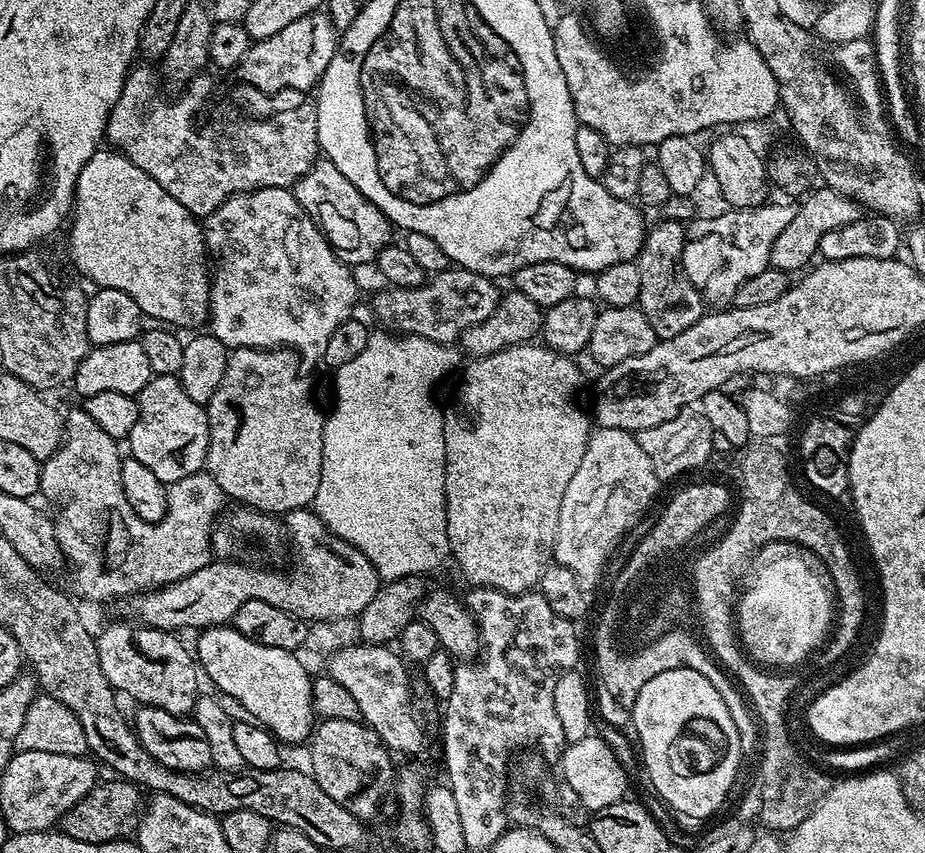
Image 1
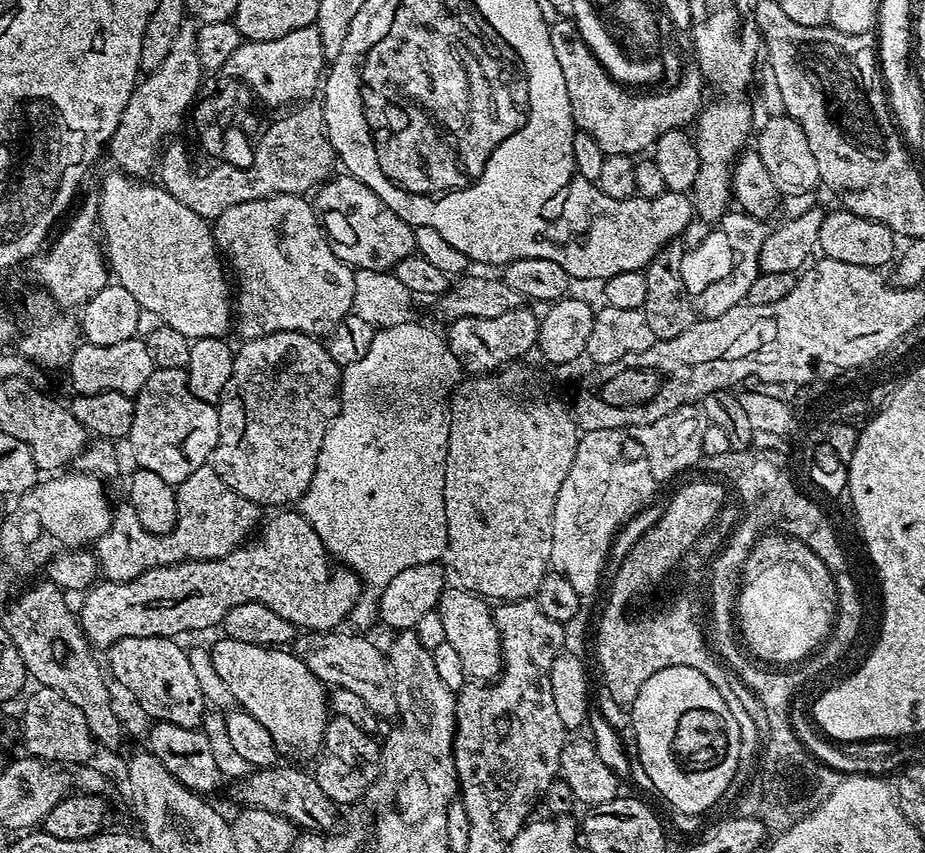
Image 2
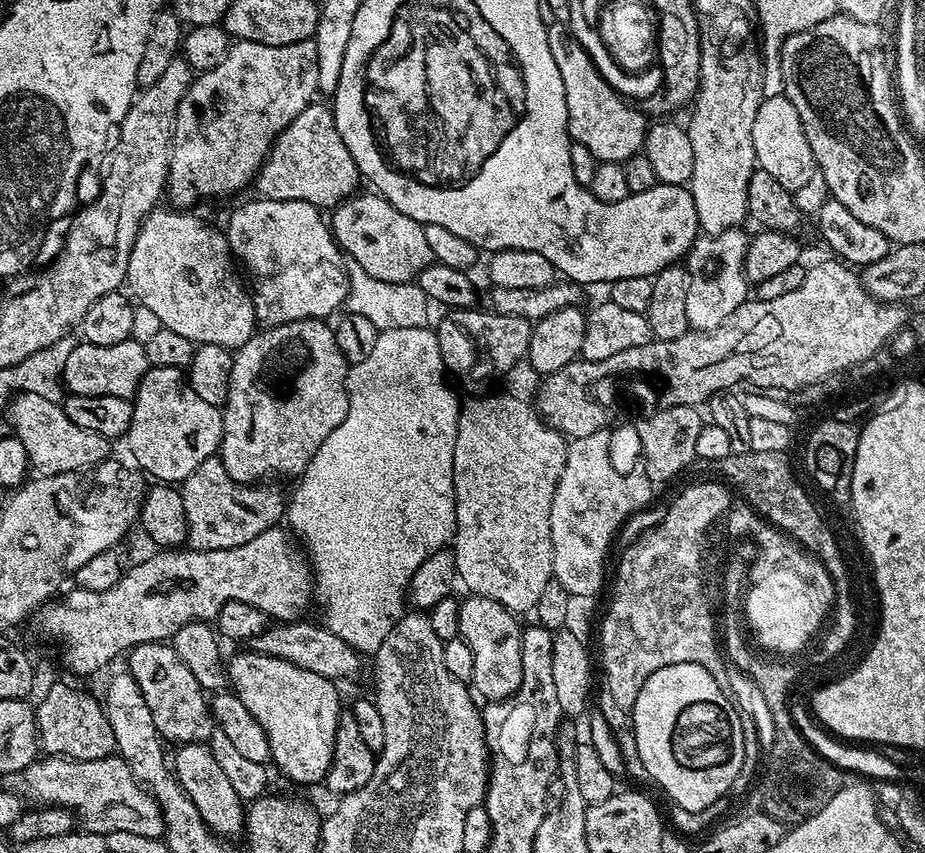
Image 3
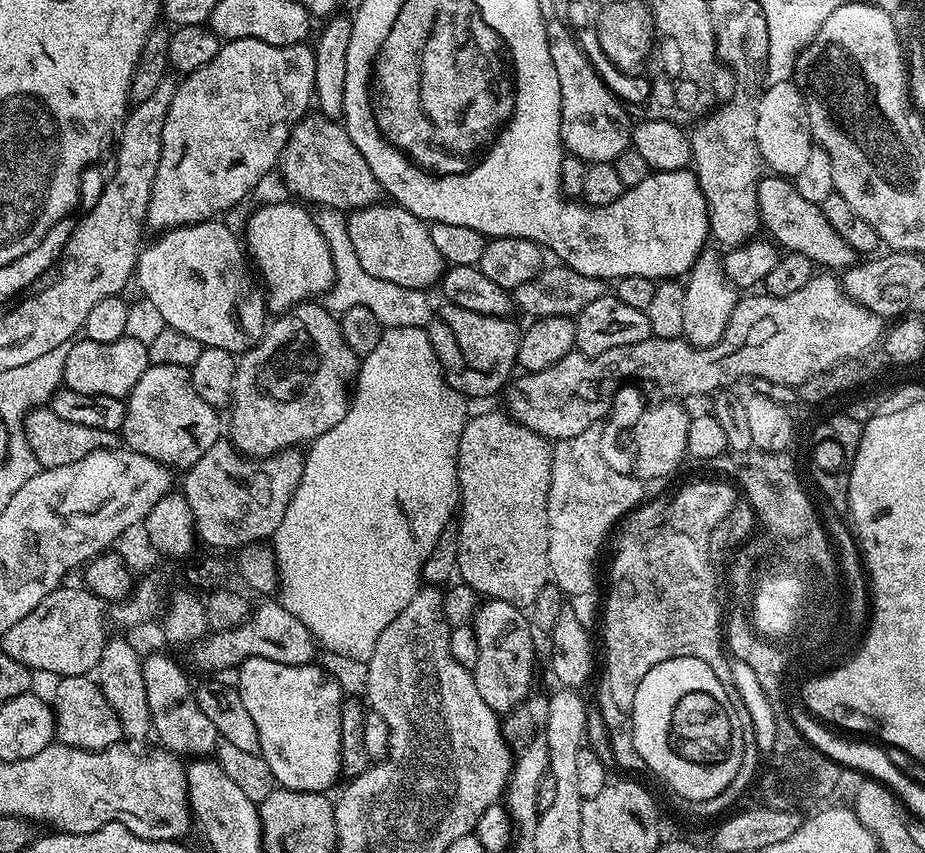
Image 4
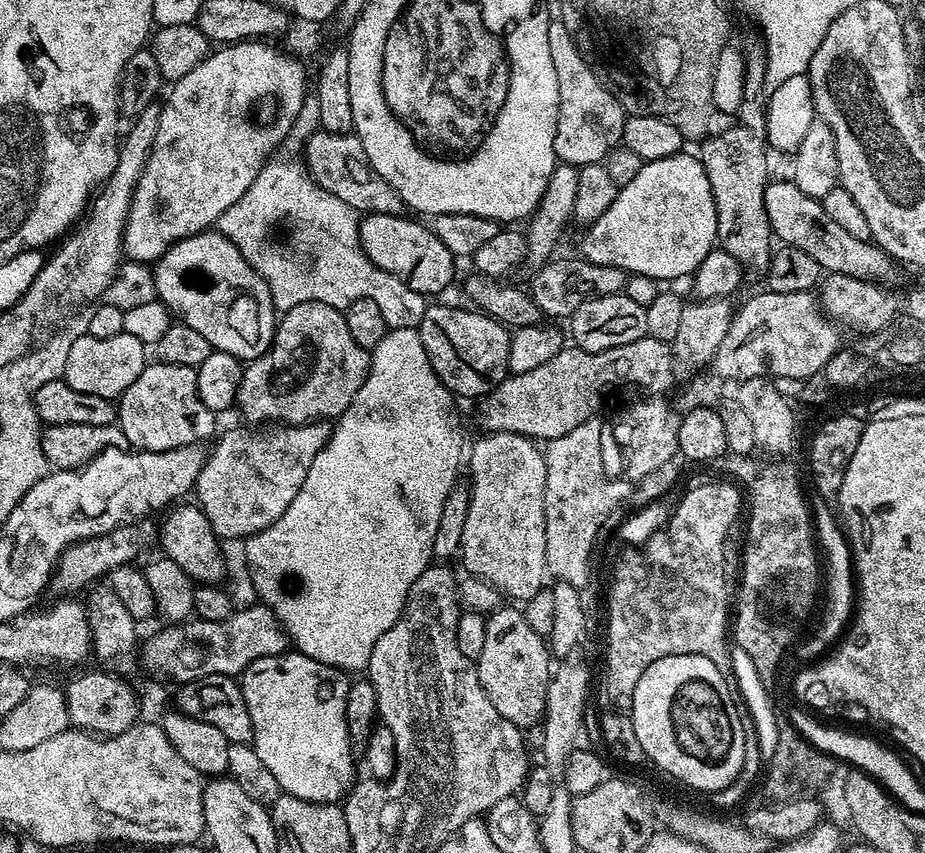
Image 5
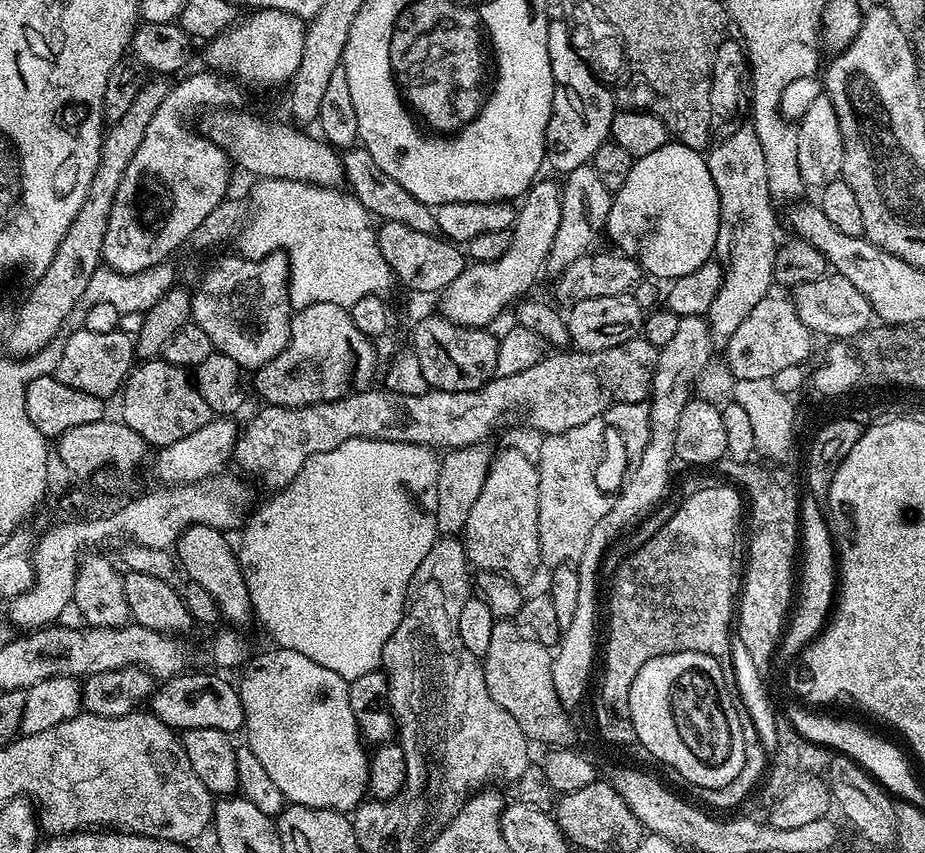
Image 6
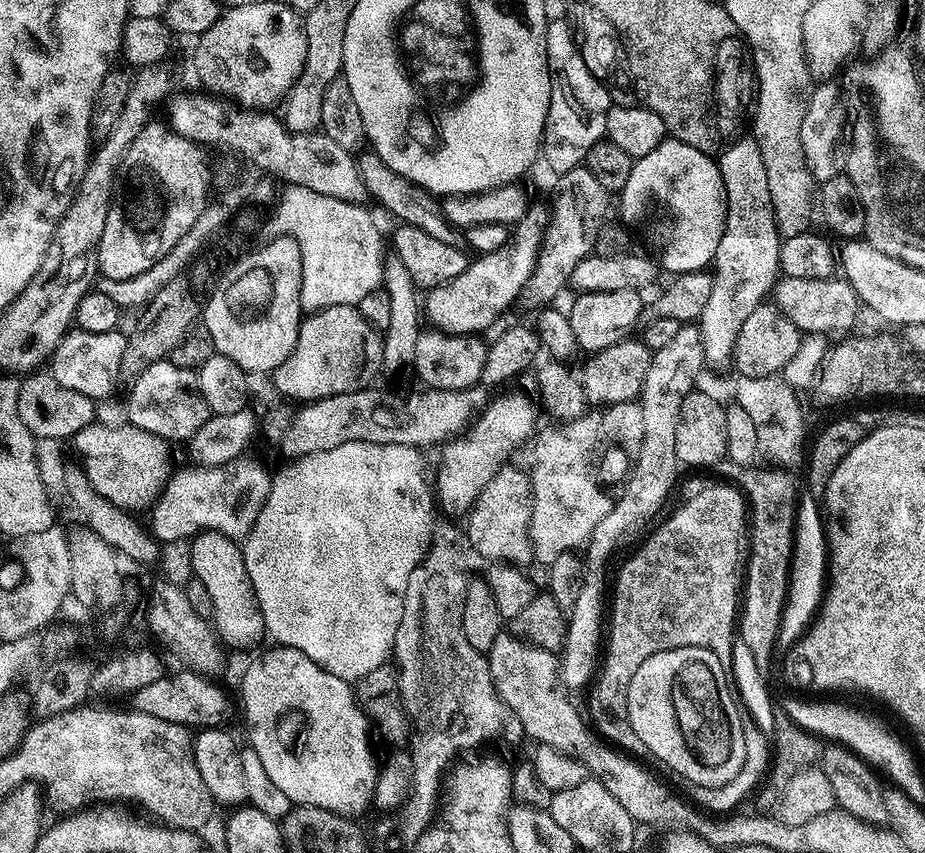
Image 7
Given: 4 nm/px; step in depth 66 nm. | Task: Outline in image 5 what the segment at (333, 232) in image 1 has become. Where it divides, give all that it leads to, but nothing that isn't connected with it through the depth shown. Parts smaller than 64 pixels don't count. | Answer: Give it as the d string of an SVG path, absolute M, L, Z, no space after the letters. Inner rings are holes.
M368 214L360 221L360 238L362 250L386 274L394 274L410 290L418 290L426 298L436 298L439 292L448 288L452 275L456 272L457 261L452 252L442 246L427 223L419 224L416 220L407 220L407 215Z

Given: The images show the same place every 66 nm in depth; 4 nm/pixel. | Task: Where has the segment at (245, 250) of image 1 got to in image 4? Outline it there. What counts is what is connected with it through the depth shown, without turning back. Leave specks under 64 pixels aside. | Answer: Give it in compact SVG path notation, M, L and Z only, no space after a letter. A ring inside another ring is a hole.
M265 203L257 207L257 212L252 217L247 217L248 229L244 232L245 237L243 236L247 255L258 276L260 271L259 279L262 284L264 279L266 308L272 314L283 314L297 304L323 297L336 281L330 246L316 225L315 215L308 213L309 209L301 203L288 203Z

